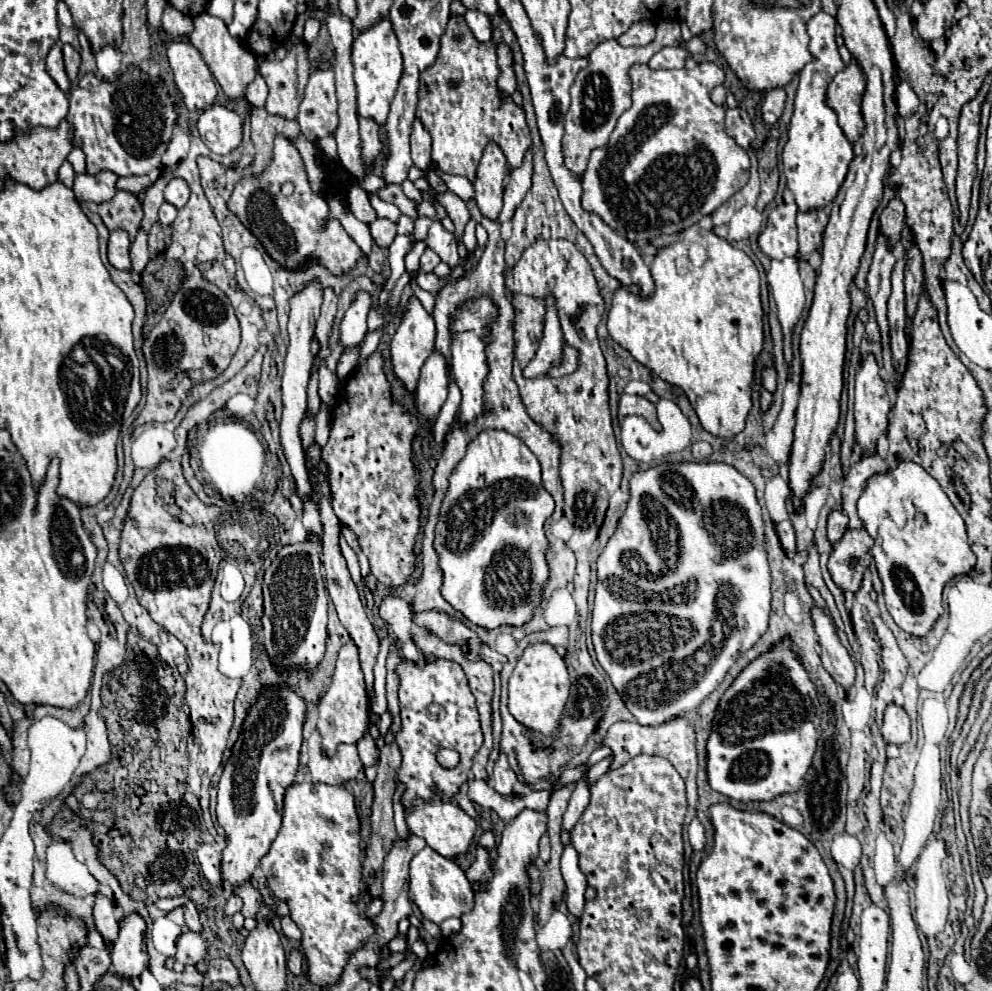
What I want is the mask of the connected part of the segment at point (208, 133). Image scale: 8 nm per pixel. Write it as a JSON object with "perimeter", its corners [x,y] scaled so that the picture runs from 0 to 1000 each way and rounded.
{"perimeter":[[[214,106],[202,116],[200,132],[208,148],[220,156],[230,156],[244,144],[242,116],[224,106]]]}

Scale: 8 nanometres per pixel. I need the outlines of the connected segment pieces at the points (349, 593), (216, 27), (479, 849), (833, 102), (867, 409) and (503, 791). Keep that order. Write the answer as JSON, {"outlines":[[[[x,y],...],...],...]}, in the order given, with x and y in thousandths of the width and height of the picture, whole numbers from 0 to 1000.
{"outlines":[[[[317,445],[313,451],[310,451],[310,461],[313,461],[313,467],[315,467],[315,477],[321,485],[319,489],[319,495],[323,499],[323,522],[325,522],[325,530],[327,530],[327,556],[325,556],[325,568],[327,568],[327,582],[329,582],[329,592],[331,592],[331,598],[339,610],[339,617],[341,617],[341,623],[345,627],[345,631],[349,633],[349,637],[353,639],[353,643],[359,647],[361,655],[363,655],[363,671],[365,671],[365,677],[367,677],[367,683],[369,683],[369,701],[371,701],[371,711],[375,711],[377,707],[377,681],[375,681],[375,675],[377,675],[377,669],[379,669],[379,663],[381,663],[381,657],[383,657],[383,645],[369,621],[369,615],[367,615],[367,608],[363,604],[363,598],[359,594],[359,590],[355,588],[355,582],[351,578],[351,572],[349,572],[349,566],[345,562],[345,556],[343,556],[343,550],[341,550],[341,542],[343,542],[343,526],[339,526],[339,520],[335,518],[335,512],[333,512],[333,491],[329,487],[329,479],[323,475],[321,471],[321,465],[323,465],[323,451],[321,447]]],[[[204,13],[200,17],[194,19],[198,29],[192,37],[192,43],[202,51],[204,60],[208,62],[208,66],[212,68],[214,76],[218,78],[218,82],[224,86],[226,94],[230,98],[244,98],[246,92],[248,92],[248,86],[256,80],[256,70],[258,70],[258,62],[254,58],[254,53],[244,47],[228,29],[228,25],[220,19],[220,17],[214,17],[210,13]]],[[[480,853],[480,871],[470,879],[478,899],[482,897],[484,889],[492,887],[492,881],[494,881],[494,865],[492,865],[492,859],[486,855],[486,853]]],[[[859,60],[857,66],[853,66],[835,88],[835,106],[843,112],[845,124],[859,144],[863,144],[871,130],[871,120],[867,112],[871,90],[873,80],[863,60]]],[[[871,358],[867,372],[863,376],[863,445],[869,455],[881,457],[883,445],[895,433],[897,401],[893,386],[885,376],[885,366],[881,358]]],[[[504,756],[502,766],[498,770],[498,782],[496,784],[498,784],[498,796],[508,804],[516,804],[516,792],[520,790],[520,780],[512,772],[512,764],[506,756]]]]}

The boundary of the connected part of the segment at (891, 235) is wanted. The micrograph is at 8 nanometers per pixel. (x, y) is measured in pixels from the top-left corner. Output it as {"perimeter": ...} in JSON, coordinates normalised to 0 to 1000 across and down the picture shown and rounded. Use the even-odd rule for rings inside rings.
{"perimeter":[[[901,199],[887,217],[887,233],[895,239],[895,247],[901,249],[901,245],[907,241],[909,229],[911,229],[911,207],[907,201]]]}

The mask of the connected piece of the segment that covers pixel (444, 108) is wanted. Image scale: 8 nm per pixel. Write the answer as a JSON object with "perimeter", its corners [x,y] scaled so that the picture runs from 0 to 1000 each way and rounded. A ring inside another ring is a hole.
{"perimeter":[[[454,17],[452,29],[446,37],[444,58],[440,60],[440,66],[423,78],[423,102],[419,112],[435,136],[435,160],[442,162],[448,175],[468,177],[476,183],[492,142],[500,142],[508,150],[512,171],[526,164],[526,158],[536,144],[532,126],[526,108],[520,108],[514,98],[506,102],[504,92],[500,90],[502,74],[500,47],[496,41],[482,43],[468,17]],[[454,84],[462,86],[456,88]]]}

